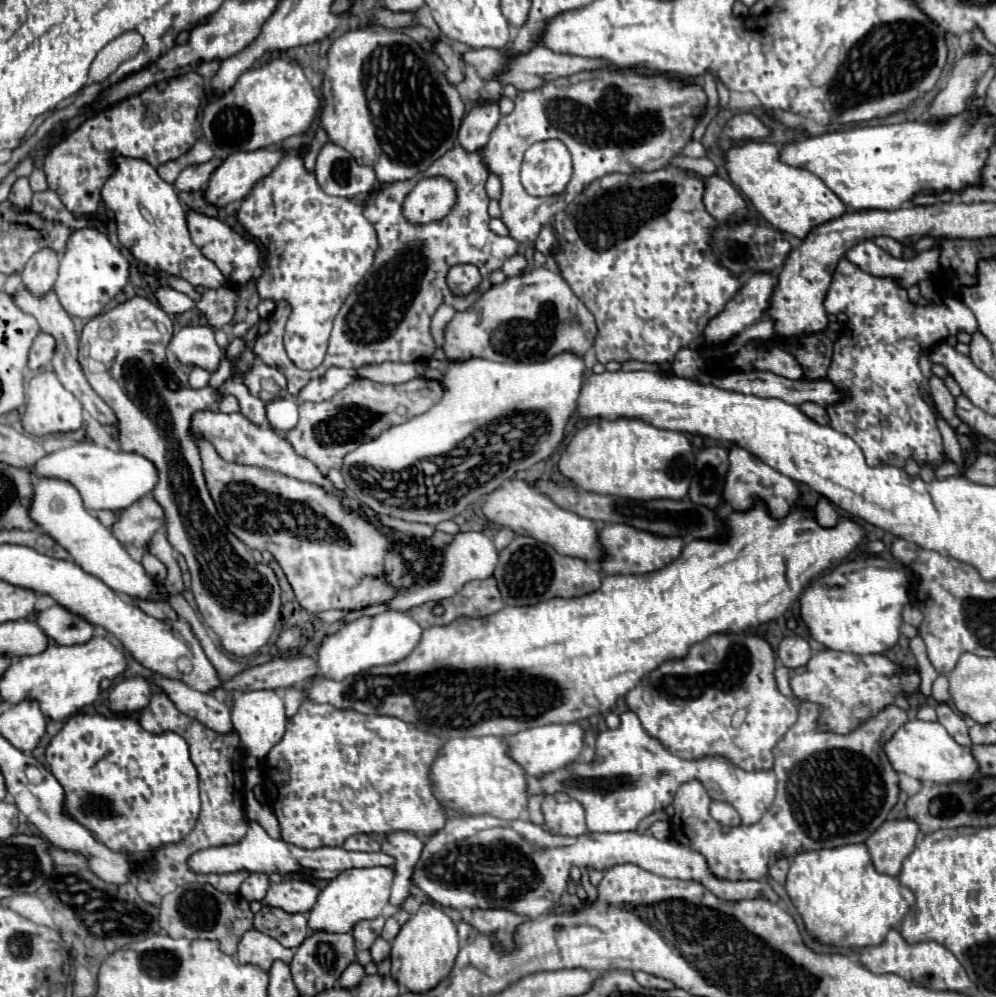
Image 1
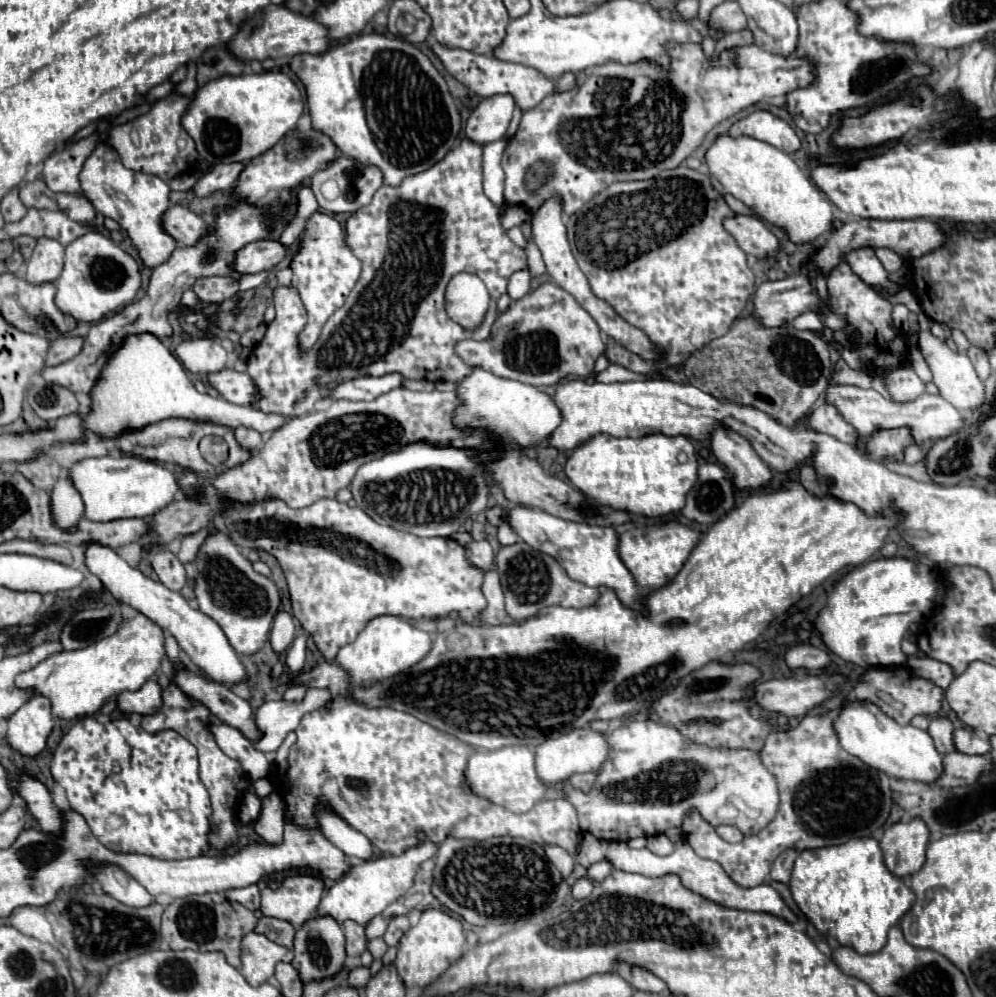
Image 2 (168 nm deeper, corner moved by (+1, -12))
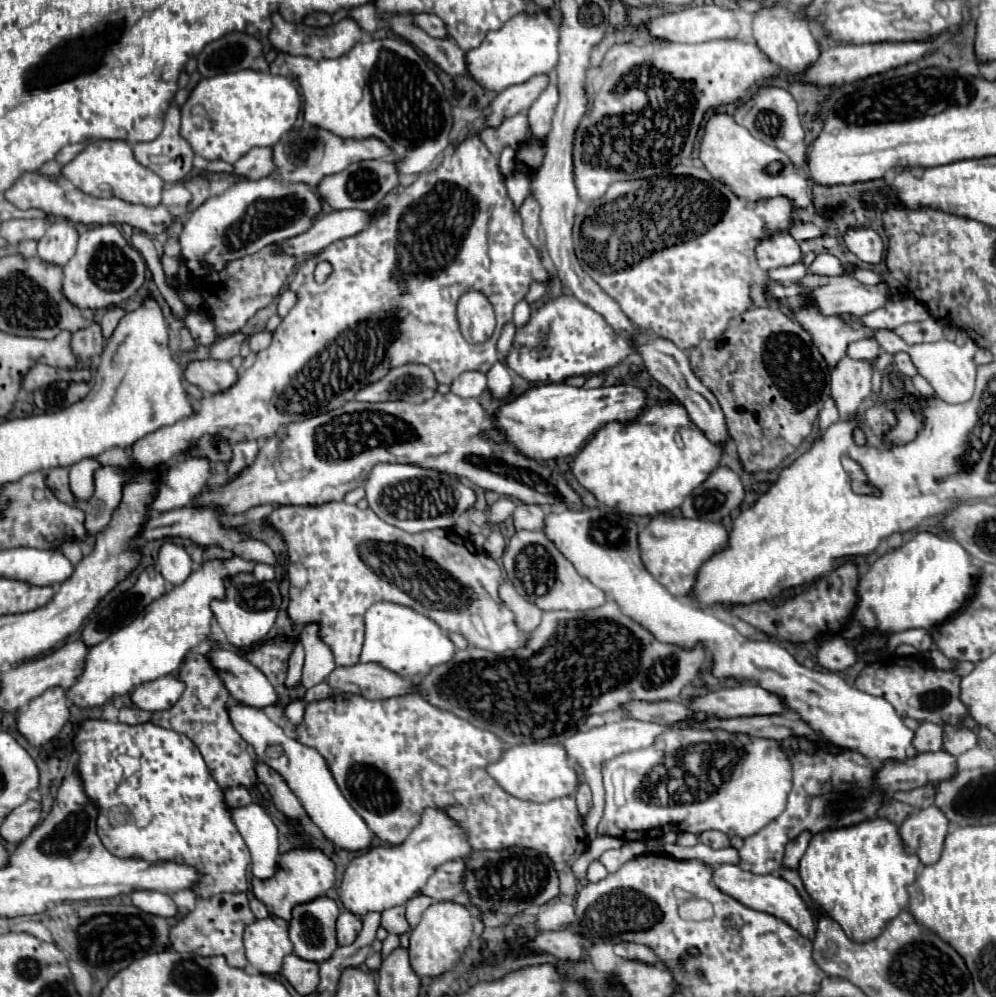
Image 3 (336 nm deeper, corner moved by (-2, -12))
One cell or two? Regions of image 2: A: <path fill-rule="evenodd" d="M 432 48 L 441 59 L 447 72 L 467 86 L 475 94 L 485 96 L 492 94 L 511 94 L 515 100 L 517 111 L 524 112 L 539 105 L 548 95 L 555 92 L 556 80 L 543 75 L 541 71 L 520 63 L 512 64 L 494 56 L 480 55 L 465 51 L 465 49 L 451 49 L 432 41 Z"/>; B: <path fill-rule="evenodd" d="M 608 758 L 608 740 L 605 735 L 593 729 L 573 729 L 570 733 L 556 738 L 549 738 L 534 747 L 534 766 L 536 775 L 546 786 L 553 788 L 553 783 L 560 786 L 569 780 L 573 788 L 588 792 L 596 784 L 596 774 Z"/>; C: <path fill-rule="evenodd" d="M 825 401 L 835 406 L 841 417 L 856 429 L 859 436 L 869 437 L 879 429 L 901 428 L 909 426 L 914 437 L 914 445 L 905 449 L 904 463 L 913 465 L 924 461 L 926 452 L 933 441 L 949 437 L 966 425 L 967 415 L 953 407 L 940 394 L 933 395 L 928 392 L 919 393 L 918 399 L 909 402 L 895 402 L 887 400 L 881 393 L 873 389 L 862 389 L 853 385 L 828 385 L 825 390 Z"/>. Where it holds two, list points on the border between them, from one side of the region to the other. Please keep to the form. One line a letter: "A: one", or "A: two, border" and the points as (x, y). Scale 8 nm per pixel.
A: one
B: two, border (596, 773), (591, 771), (577, 772), (567, 779)
C: one

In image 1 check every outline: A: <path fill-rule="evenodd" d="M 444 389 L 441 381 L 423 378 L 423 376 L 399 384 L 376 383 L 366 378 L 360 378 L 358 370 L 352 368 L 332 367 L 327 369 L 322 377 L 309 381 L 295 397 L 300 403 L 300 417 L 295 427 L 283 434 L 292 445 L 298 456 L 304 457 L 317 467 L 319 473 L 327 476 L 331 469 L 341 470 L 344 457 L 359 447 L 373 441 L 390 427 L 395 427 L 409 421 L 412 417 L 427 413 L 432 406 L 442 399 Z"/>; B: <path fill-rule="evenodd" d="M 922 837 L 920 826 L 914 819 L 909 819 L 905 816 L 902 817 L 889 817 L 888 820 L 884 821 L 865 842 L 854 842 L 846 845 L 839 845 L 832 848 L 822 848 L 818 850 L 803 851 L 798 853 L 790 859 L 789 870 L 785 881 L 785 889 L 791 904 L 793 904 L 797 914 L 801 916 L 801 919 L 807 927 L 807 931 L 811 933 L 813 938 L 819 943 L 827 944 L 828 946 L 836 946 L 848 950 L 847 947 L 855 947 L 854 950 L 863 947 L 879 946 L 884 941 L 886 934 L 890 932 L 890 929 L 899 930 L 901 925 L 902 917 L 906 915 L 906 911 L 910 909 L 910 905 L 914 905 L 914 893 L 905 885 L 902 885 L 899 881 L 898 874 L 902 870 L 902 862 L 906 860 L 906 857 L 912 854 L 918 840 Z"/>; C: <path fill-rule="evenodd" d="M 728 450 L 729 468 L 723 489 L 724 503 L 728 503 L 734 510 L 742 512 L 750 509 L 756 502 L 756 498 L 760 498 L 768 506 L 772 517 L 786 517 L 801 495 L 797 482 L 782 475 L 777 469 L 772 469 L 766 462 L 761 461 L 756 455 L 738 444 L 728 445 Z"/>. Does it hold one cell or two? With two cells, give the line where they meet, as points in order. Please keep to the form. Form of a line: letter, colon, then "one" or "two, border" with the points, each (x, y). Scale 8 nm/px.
A: two, border (360, 378), (347, 384), (329, 398), (319, 401), (302, 401), (300, 403)
B: two, border (865, 841), (873, 866), (879, 872), (896, 876)
C: one

